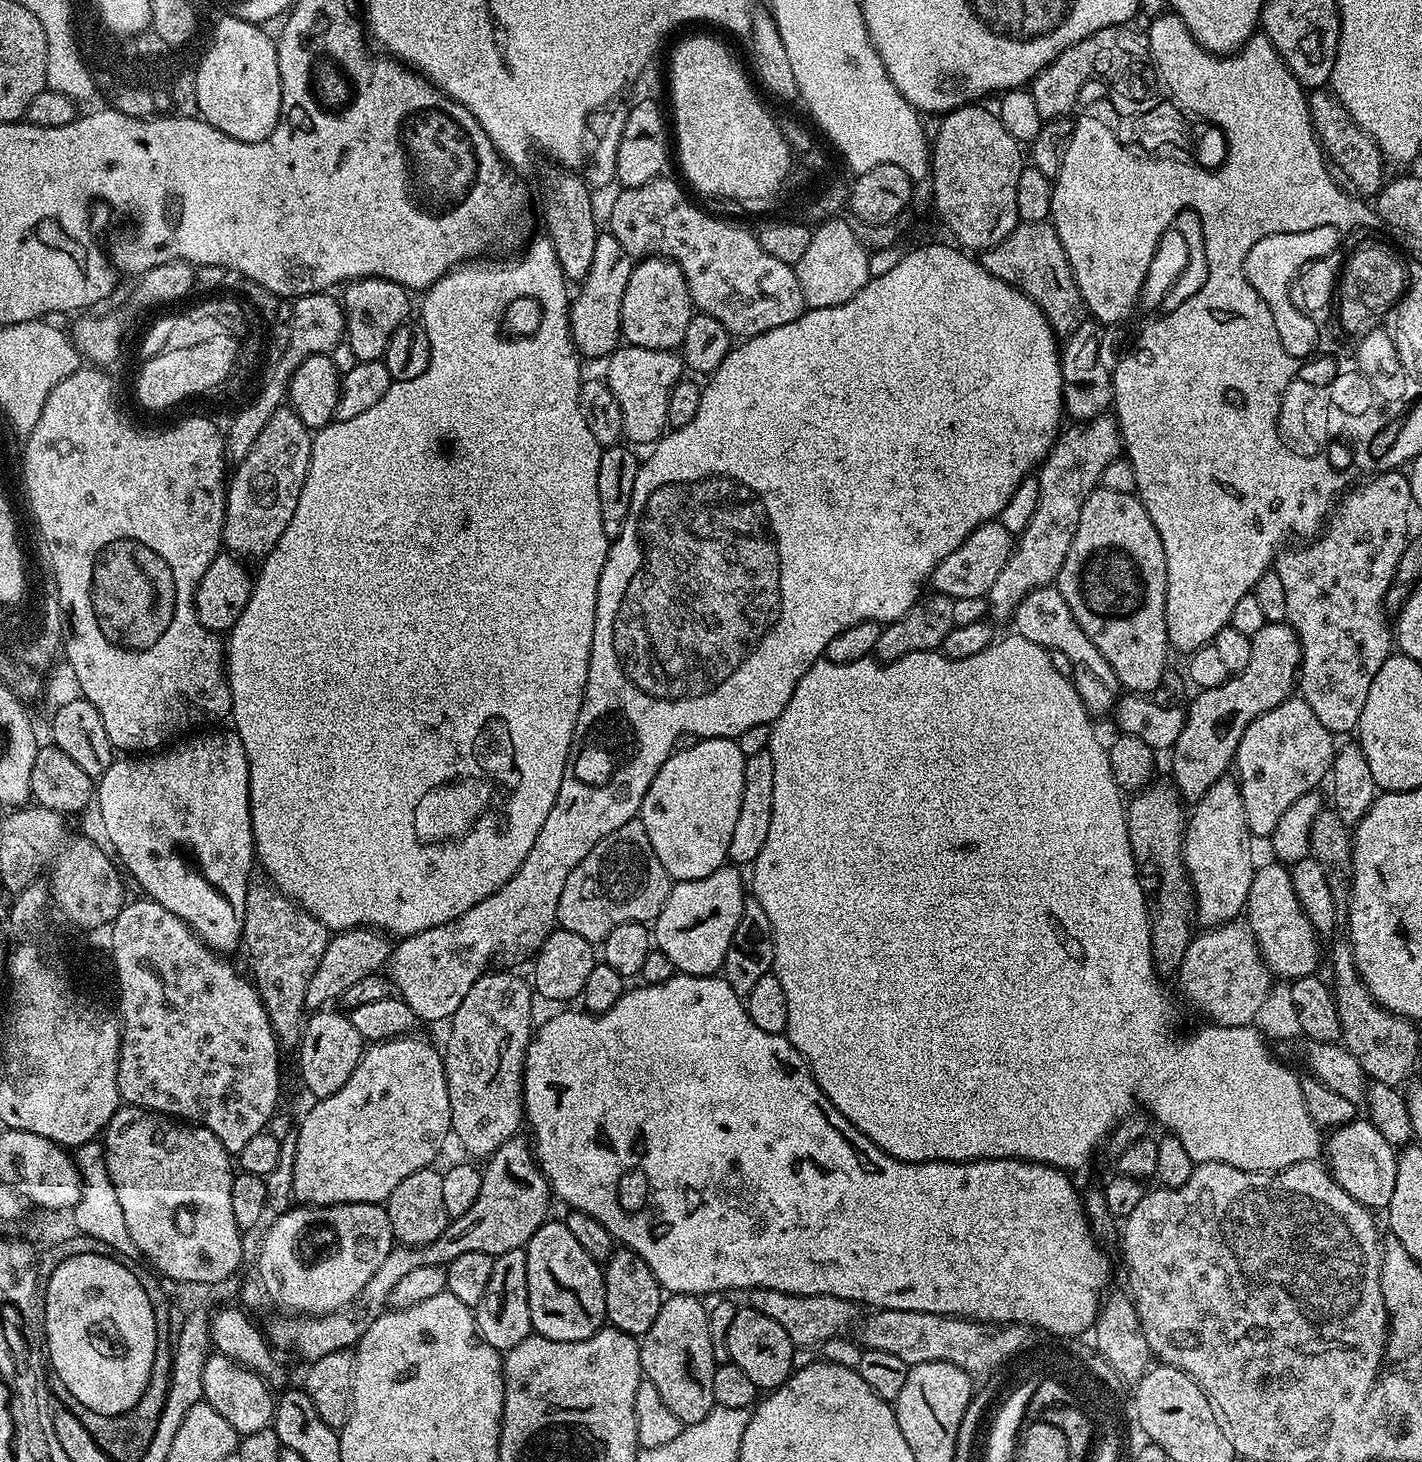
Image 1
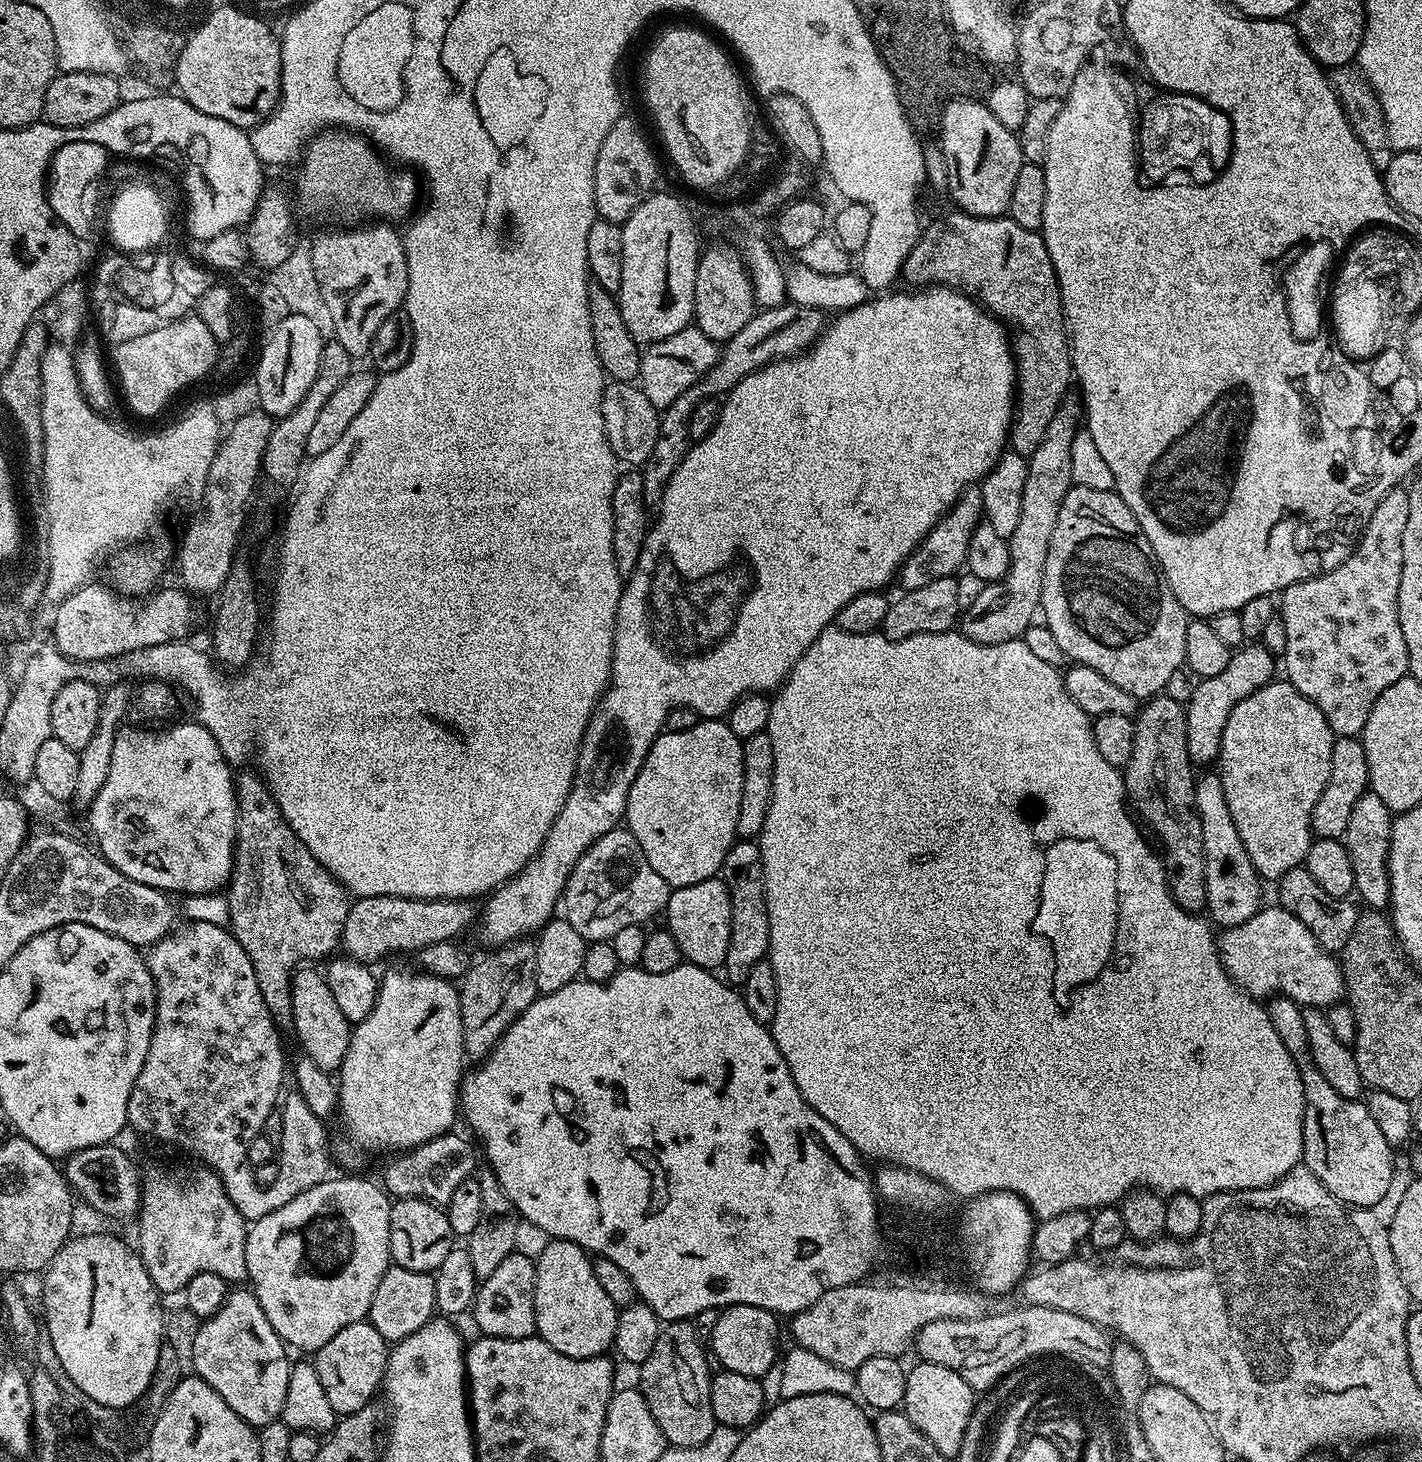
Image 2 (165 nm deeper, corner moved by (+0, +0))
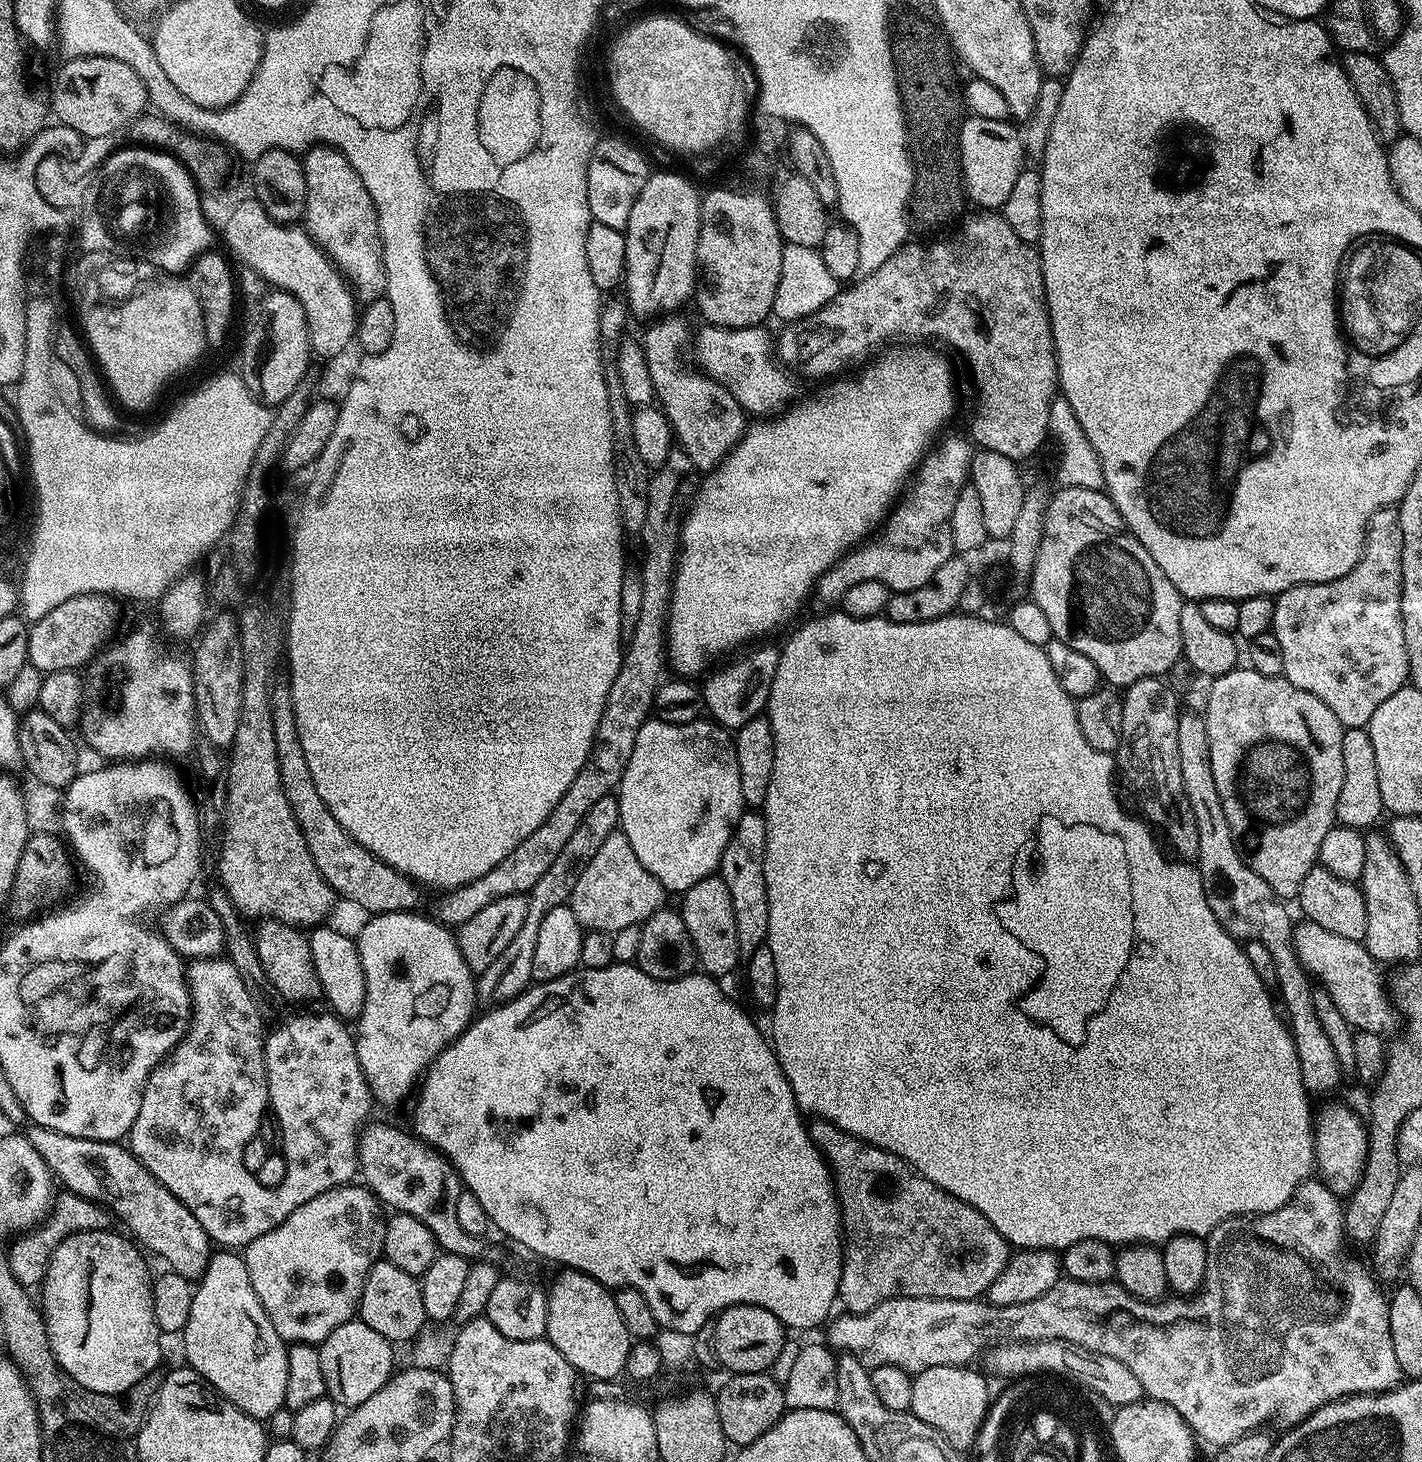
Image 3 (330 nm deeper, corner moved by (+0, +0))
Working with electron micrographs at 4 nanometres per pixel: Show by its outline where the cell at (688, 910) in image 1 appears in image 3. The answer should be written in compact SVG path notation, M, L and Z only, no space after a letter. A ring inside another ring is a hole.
M718 874L702 878L702 882L694 882L694 886L690 886L690 890L686 890L679 900L678 911L682 922L686 922L686 930L690 930L699 967L713 978L730 975L736 963L741 963L742 957L738 930L734 926L734 906L724 879Z

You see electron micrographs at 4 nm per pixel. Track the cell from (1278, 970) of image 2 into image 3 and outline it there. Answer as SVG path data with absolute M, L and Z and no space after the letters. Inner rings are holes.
M1311 922L1303 923L1297 923L1294 928L1298 958L1304 963L1309 976L1328 991L1330 998L1334 998L1334 1006L1338 1006L1342 1018L1346 1018L1356 1032L1384 1036L1394 1031L1398 1008L1386 987L1386 980L1384 984L1380 977L1381 965L1367 952L1363 943L1330 934L1330 930L1322 930L1322 926Z

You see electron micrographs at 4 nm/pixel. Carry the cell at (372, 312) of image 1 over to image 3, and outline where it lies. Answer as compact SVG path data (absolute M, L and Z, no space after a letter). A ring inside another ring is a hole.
M326 143L313 144L302 156L304 173L306 174L306 206L302 217L303 227L309 236L324 249L333 263L345 277L348 277L355 295L361 301L375 300L384 292L384 255L382 254L382 238L378 230L378 214L374 210L374 198L370 198L370 190L366 190L362 178L358 178L358 170L346 162L346 158L337 148Z

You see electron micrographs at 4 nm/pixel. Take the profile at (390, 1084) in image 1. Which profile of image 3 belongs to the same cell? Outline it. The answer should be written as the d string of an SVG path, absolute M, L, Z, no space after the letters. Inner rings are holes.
M419 911L414 912L382 912L373 915L360 928L360 936L355 937L356 949L362 958L362 974L366 974L366 1006L362 1010L360 1019L354 1028L354 1039L356 1041L356 1053L358 1054L358 1062L364 1071L364 1077L368 1080L368 1085L372 1091L373 1097L377 1101L380 1100L384 1104L396 1103L412 1086L417 1085L424 1072L427 1071L428 1065L432 1063L432 1059L442 1051L446 1045L454 1041L468 1029L468 1025L472 1023L477 1015L476 1000L478 1001L478 980L470 970L470 966L466 966L466 958L462 958L462 954L456 945L456 938L451 927L440 923L439 919L428 916L420 916Z

